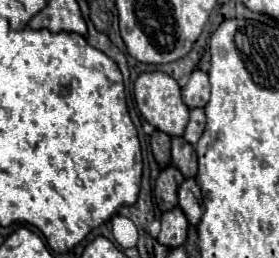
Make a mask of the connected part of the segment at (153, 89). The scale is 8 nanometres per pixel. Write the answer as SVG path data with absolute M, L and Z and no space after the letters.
M159 71L143 73L137 77L133 91L137 107L147 123L171 137L183 135L189 121L189 109L173 77Z

